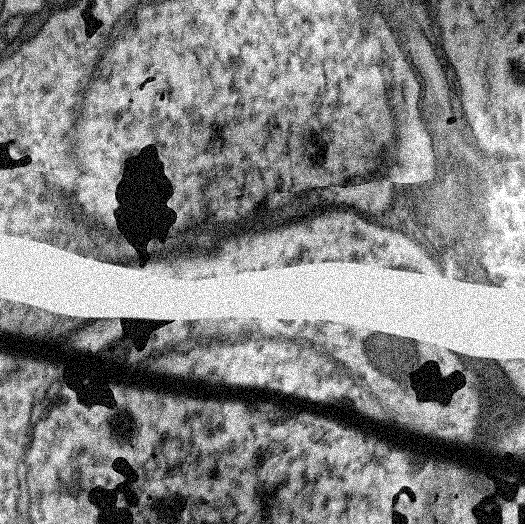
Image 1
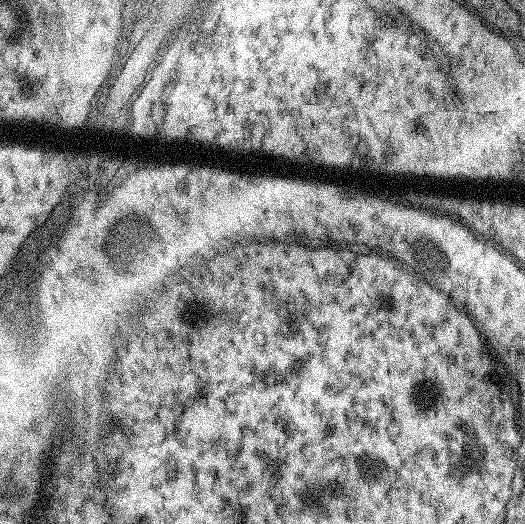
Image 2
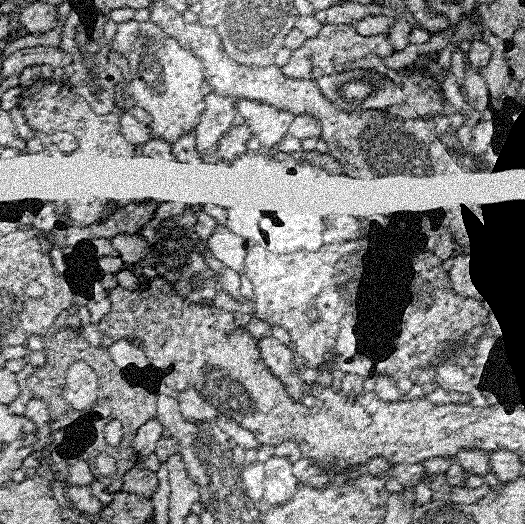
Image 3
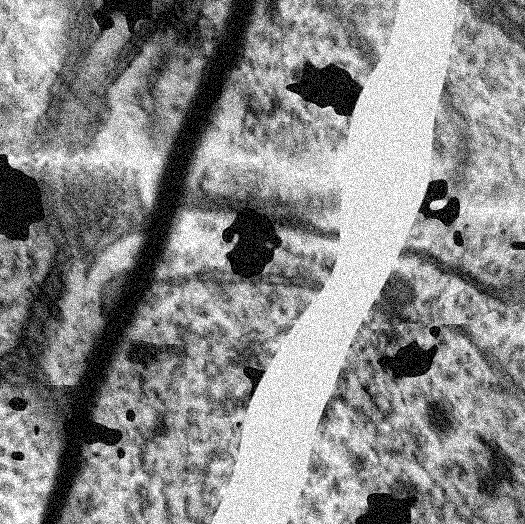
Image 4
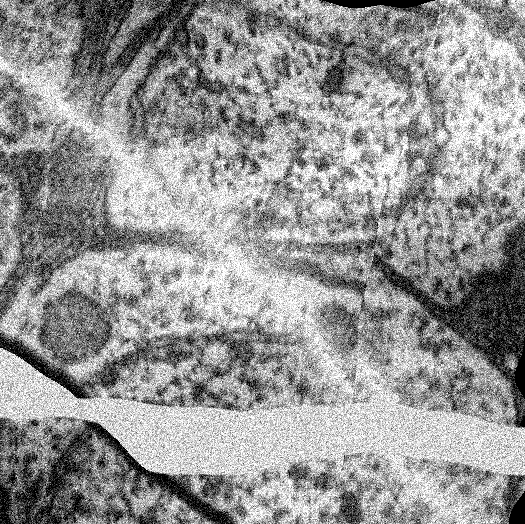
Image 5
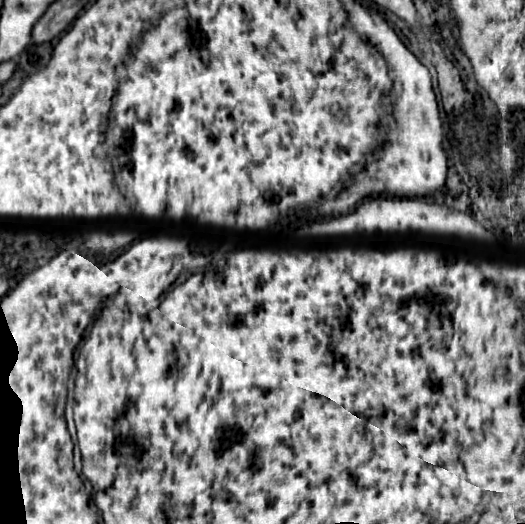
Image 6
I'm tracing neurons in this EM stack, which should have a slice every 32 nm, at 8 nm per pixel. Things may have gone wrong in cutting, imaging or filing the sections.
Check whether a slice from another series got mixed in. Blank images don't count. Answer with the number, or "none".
3

